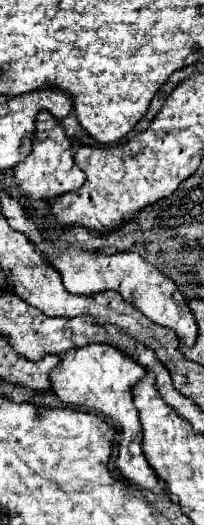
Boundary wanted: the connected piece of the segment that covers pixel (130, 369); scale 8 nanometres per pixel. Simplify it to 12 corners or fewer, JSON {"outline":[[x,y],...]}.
{"outline":[[107,344],[73,348],[51,372],[63,404],[121,428],[115,466],[163,496],[143,456],[133,386],[145,368]]}

